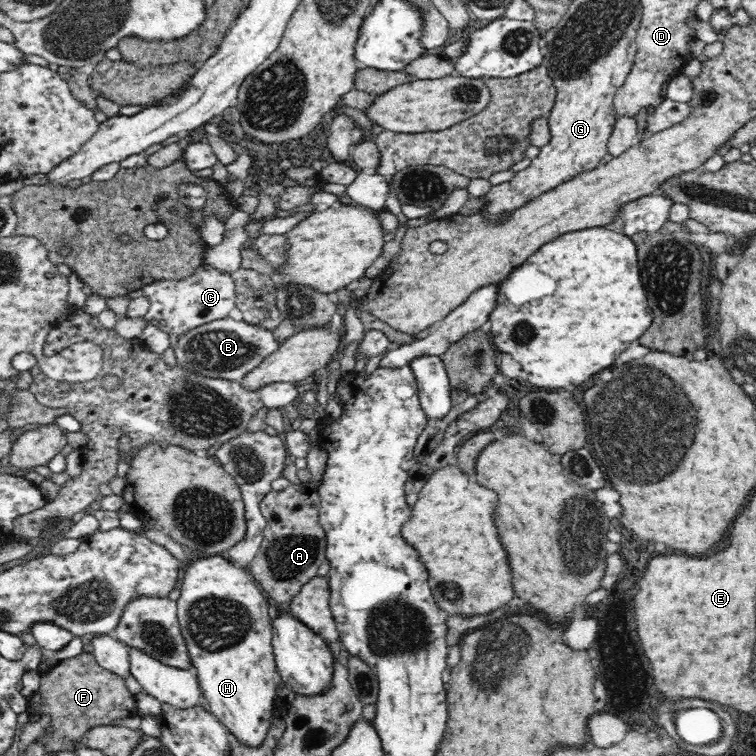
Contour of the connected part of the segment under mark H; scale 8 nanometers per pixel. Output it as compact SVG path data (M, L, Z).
M195 555L182 574L180 597L176 602L179 627L209 711L244 746L259 748L270 730L274 699L282 681L271 645L274 631L266 592L248 568L219 555L208 558Z

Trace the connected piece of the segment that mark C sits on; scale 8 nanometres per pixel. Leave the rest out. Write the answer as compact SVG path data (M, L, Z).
M205 263L198 266L198 270L192 271L185 280L154 281L145 285L141 291L150 301L143 318L166 334L175 334L177 337L184 336L196 326L228 317L236 304L236 288L231 273L218 272L212 265Z

